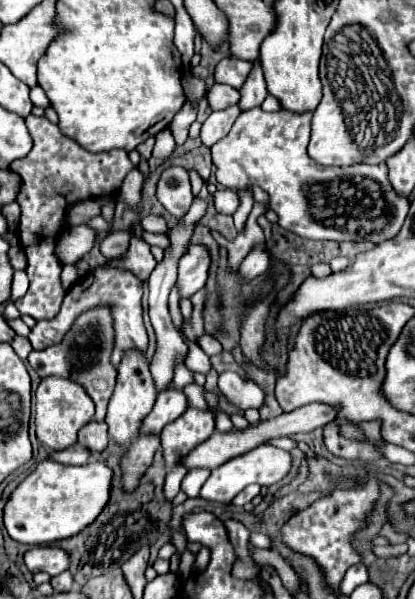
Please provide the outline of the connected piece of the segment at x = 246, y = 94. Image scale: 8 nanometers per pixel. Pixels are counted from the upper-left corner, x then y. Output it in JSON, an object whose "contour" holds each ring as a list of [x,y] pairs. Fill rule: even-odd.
{"contour":[[[254,63],[254,71],[248,75],[246,83],[242,85],[240,89],[240,111],[248,111],[248,109],[254,109],[254,107],[260,107],[262,101],[266,99],[268,91],[266,91],[266,81],[264,81],[264,75],[262,75],[262,67],[260,63]]]}

